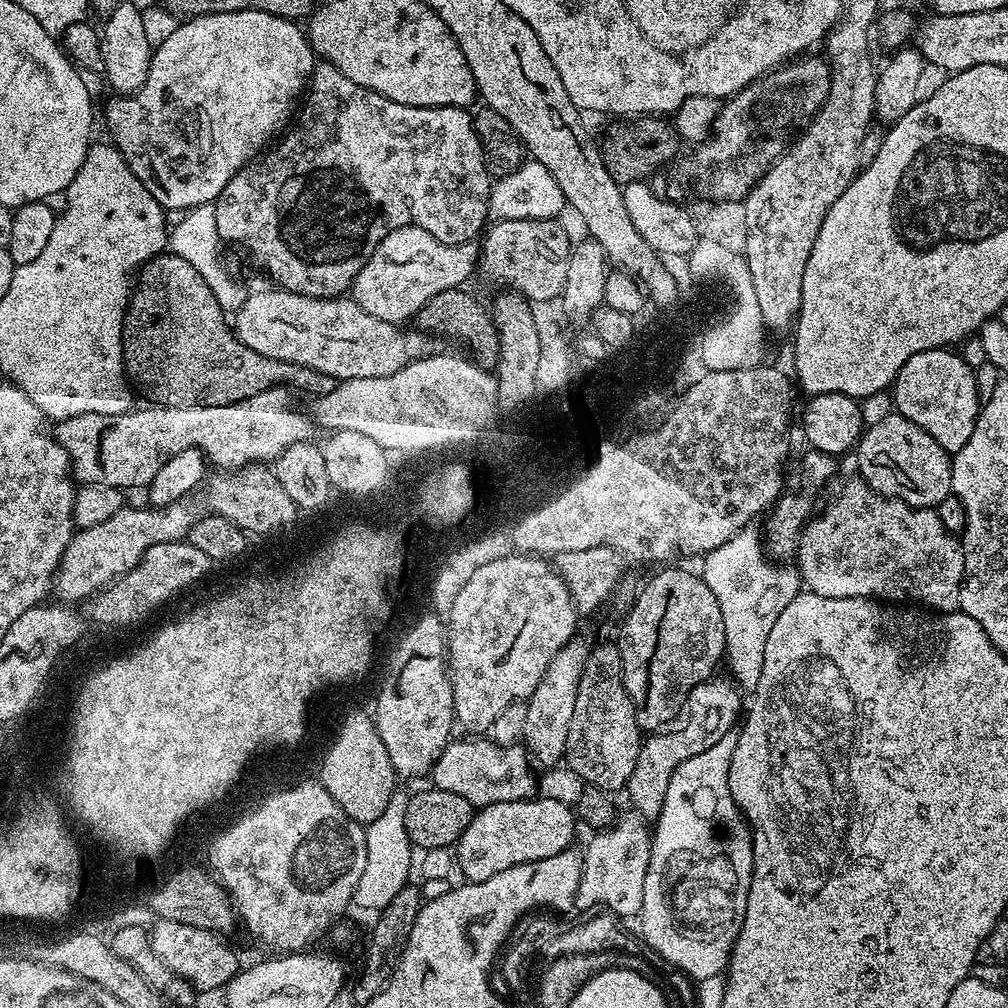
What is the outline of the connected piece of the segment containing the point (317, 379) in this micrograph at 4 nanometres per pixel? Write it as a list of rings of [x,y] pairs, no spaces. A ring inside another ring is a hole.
[[[161,254],[149,260],[140,269],[134,280],[132,295],[128,297],[128,312],[124,315],[124,371],[135,391],[139,395],[141,392],[148,399],[145,401],[161,408],[226,406],[274,387],[289,386],[294,390],[298,388],[312,395],[312,398],[325,396],[337,389],[339,381],[330,374],[298,366],[297,363],[267,358],[236,337],[227,340],[224,336],[212,336],[212,331],[222,327],[226,319],[223,311],[214,310],[215,303],[214,293],[207,286],[205,279],[183,258],[173,254]],[[238,348],[240,352],[244,352],[244,398],[240,396],[242,388],[236,386],[236,382],[220,382],[220,358],[234,358]]]

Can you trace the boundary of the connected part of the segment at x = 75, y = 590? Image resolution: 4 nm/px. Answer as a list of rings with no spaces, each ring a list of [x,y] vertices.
[[[188,502],[170,504],[165,508],[143,507],[125,506],[118,510],[118,514],[106,518],[106,522],[81,528],[73,535],[66,554],[62,554],[62,562],[54,577],[54,596],[56,592],[57,601],[87,601],[117,578],[134,570],[146,550],[150,550],[150,546],[154,546],[156,542],[185,539],[198,519],[197,513],[192,513]]]

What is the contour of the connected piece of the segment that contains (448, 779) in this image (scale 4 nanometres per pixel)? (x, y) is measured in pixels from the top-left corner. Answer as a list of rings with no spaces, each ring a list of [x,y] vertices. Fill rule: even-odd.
[[[468,738],[472,740],[453,739],[442,750],[442,754],[436,759],[436,765],[430,773],[431,783],[440,791],[449,791],[452,794],[461,795],[477,809],[484,808],[494,802],[514,802],[515,800],[527,800],[537,791],[536,776],[532,773],[533,761],[530,759],[528,749],[515,744],[495,744],[487,738]]]

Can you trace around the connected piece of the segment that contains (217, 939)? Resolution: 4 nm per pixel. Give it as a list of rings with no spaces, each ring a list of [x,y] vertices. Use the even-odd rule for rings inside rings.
[[[155,919],[149,936],[152,949],[168,970],[175,976],[190,981],[197,991],[221,989],[239,971],[235,952],[222,940],[223,937],[202,927],[189,923],[174,922],[173,919]]]

